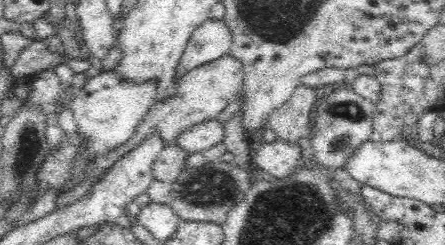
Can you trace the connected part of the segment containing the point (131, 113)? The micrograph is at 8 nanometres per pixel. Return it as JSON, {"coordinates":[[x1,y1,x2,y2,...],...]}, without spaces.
{"coordinates":[[114,70,102,71,96,76,86,79,86,84,79,90,70,103,77,123,77,131,73,134,83,138,83,145,79,147,77,155,71,163,71,177,65,179,60,194,66,194,81,181,85,168,94,160,95,156,105,155,116,147,124,146,131,136,135,135,137,127,141,124,149,108,157,102,157,83,154,79,147,79,143,83,122,79]]}

